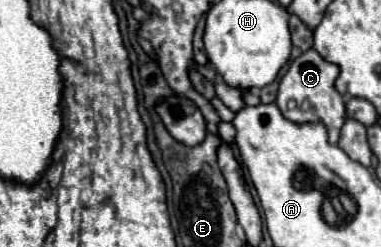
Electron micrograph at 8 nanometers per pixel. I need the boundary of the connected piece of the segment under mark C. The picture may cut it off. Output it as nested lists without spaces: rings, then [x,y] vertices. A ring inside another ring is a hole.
[[[309,49],[307,53],[299,55],[289,71],[285,73],[285,77],[281,79],[279,83],[279,95],[277,95],[277,105],[279,109],[283,111],[283,115],[295,123],[307,123],[307,121],[323,121],[327,125],[327,131],[329,131],[329,143],[337,143],[339,139],[339,131],[345,123],[345,101],[341,97],[341,93],[335,89],[335,79],[339,75],[339,67],[335,63],[329,63],[329,61],[323,61],[323,57],[319,57],[319,53],[315,49]],[[289,99],[295,99],[297,101],[297,107],[301,107],[303,101],[309,101],[309,107],[307,111],[303,109],[293,109],[293,111],[285,111],[287,107],[287,101]]]

